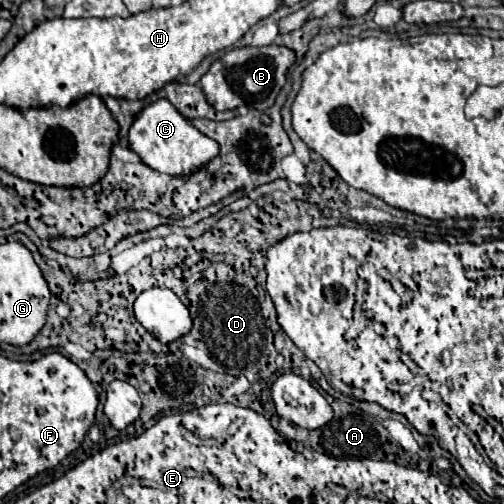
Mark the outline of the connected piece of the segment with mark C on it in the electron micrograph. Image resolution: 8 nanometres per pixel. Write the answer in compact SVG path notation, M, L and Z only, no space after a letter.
M158 100L136 116L130 128L130 148L146 166L170 176L190 176L220 152L218 142L196 130L168 100Z

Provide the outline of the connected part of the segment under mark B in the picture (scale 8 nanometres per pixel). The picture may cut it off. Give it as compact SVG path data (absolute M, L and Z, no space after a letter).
M278 44L262 46L262 48L236 48L226 52L220 60L216 60L210 70L202 76L200 86L206 94L206 100L216 110L234 110L238 106L256 108L260 112L268 110L282 86L286 84L286 72L296 62L294 50Z

